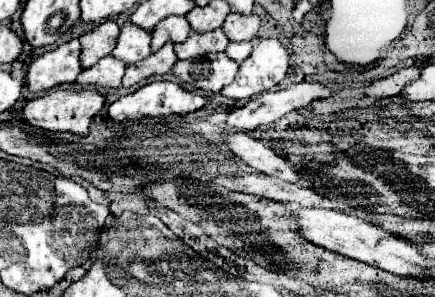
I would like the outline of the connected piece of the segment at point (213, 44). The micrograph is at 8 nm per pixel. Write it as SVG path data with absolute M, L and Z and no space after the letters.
M221 28L211 32L191 32L185 42L175 44L175 54L183 58L195 58L207 52L225 52L229 40Z

